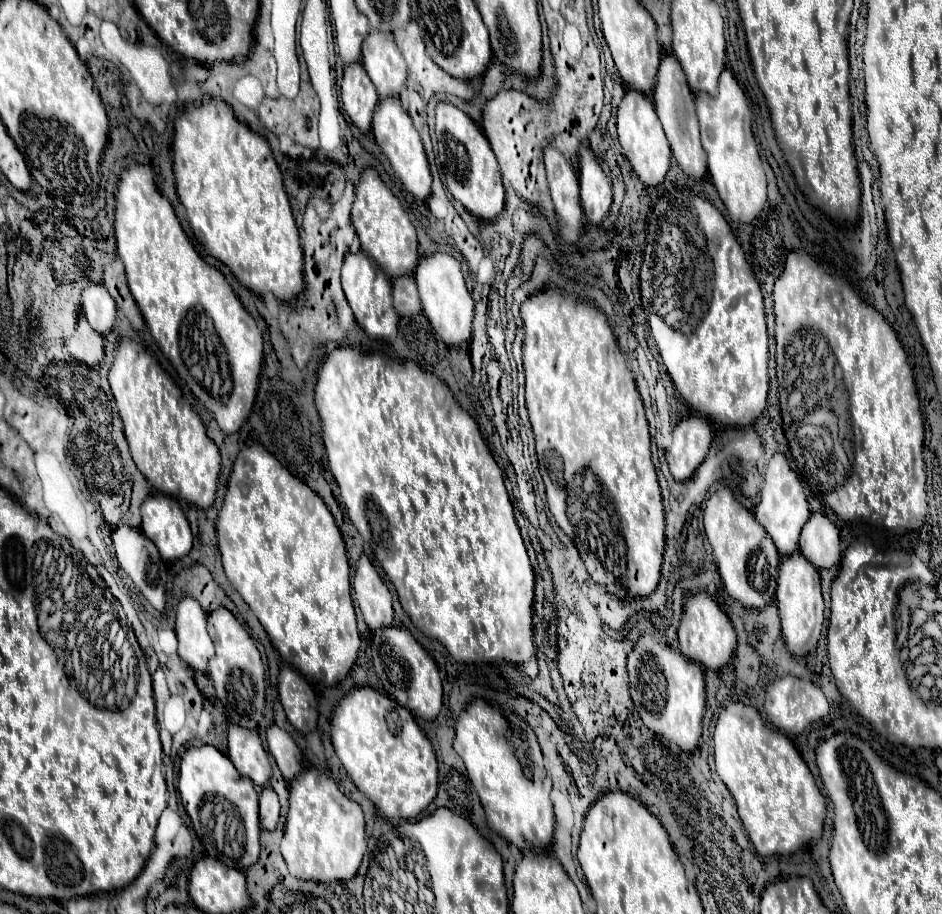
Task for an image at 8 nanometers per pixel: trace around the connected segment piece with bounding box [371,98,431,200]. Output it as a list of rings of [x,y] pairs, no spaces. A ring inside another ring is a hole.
[[[381,98],[381,102],[375,108],[375,114],[373,114],[371,132],[375,136],[375,142],[381,146],[383,154],[389,158],[389,162],[395,170],[395,176],[403,182],[405,190],[411,192],[415,198],[427,200],[431,194],[431,172],[429,172],[429,164],[427,164],[427,154],[425,154],[421,136],[413,126],[413,120],[401,106],[399,98]]]

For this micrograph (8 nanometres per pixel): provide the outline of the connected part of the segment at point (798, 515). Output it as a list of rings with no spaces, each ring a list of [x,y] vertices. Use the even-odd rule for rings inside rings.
[[[781,452],[773,454],[773,458],[769,462],[769,468],[765,472],[765,484],[763,484],[763,490],[761,490],[759,504],[755,508],[755,518],[767,528],[767,532],[771,534],[779,554],[787,556],[787,554],[797,552],[799,534],[801,534],[801,528],[805,526],[809,514],[811,514],[811,510],[809,510],[807,496],[803,492],[803,482],[799,478],[799,474],[791,470],[789,460]]]

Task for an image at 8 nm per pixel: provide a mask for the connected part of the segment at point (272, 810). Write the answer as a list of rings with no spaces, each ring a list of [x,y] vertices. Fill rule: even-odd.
[[[263,786],[259,796],[259,818],[265,830],[275,830],[279,822],[279,798],[271,786]]]

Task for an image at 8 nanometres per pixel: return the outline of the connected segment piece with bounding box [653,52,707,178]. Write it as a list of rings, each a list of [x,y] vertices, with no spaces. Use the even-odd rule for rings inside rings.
[[[663,52],[661,56],[661,66],[657,72],[657,82],[653,88],[653,100],[655,100],[655,110],[659,114],[659,120],[663,124],[663,130],[667,134],[667,140],[671,144],[671,152],[677,160],[677,164],[683,168],[683,172],[691,178],[701,178],[707,172],[707,158],[705,150],[701,146],[701,134],[699,134],[699,122],[695,114],[695,102],[693,102],[693,92],[687,84],[685,72],[681,70],[677,58],[669,52]]]

